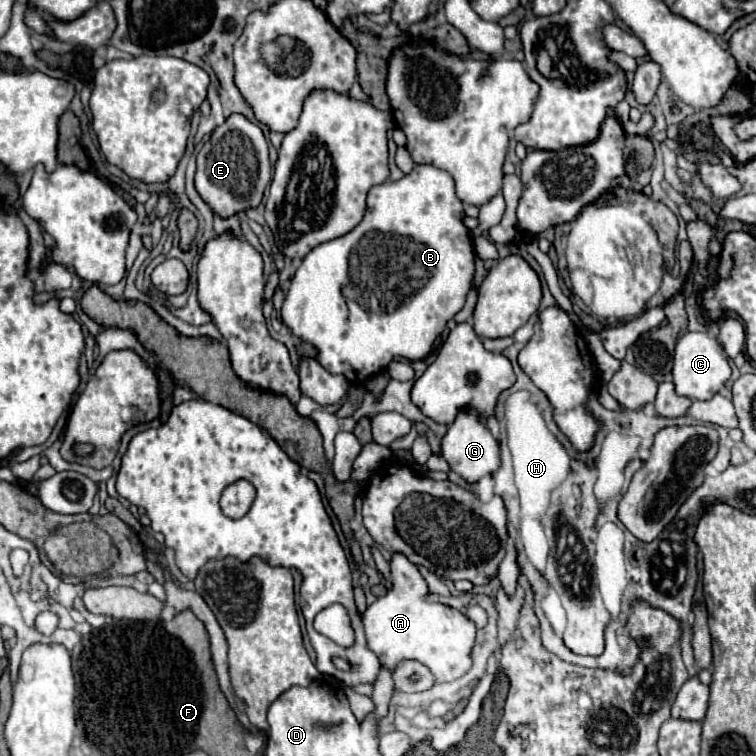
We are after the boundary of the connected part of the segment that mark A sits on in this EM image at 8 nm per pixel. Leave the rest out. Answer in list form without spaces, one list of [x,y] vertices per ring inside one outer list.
[[[392,554],[392,588],[386,596],[378,598],[364,612],[364,630],[368,648],[380,658],[384,666],[390,670],[404,658],[420,660],[430,668],[436,682],[450,682],[460,678],[472,666],[472,646],[476,626],[456,608],[428,602],[424,596],[428,594],[428,586],[418,572],[418,568],[404,556]]]

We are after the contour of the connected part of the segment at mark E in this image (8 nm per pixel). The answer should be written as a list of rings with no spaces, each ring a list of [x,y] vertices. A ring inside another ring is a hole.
[[[244,114],[228,116],[226,122],[212,132],[210,140],[198,152],[198,170],[194,178],[196,190],[222,218],[258,206],[266,186],[270,184],[270,178],[268,142],[264,132]]]

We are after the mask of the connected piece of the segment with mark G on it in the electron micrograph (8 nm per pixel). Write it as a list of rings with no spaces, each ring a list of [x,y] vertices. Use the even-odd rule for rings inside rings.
[[[474,408],[458,412],[456,420],[448,426],[446,434],[442,436],[440,452],[446,458],[446,462],[450,464],[450,470],[460,474],[468,484],[478,482],[482,476],[496,472],[500,466],[498,440],[492,436],[486,420]]]

